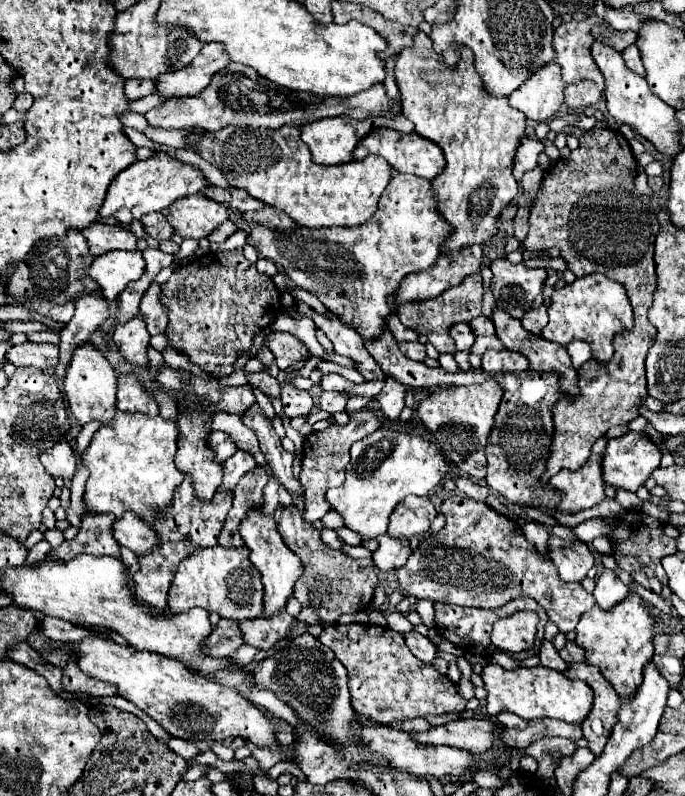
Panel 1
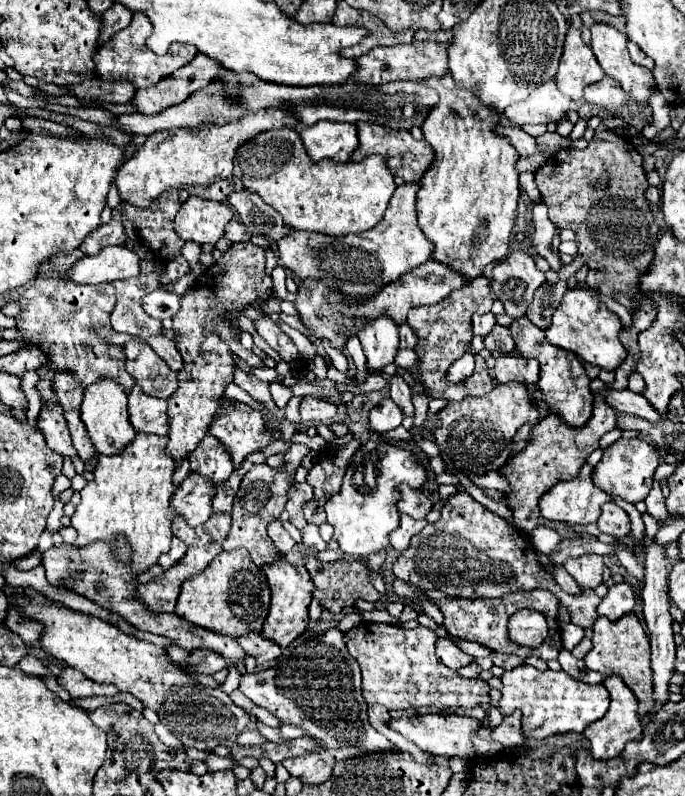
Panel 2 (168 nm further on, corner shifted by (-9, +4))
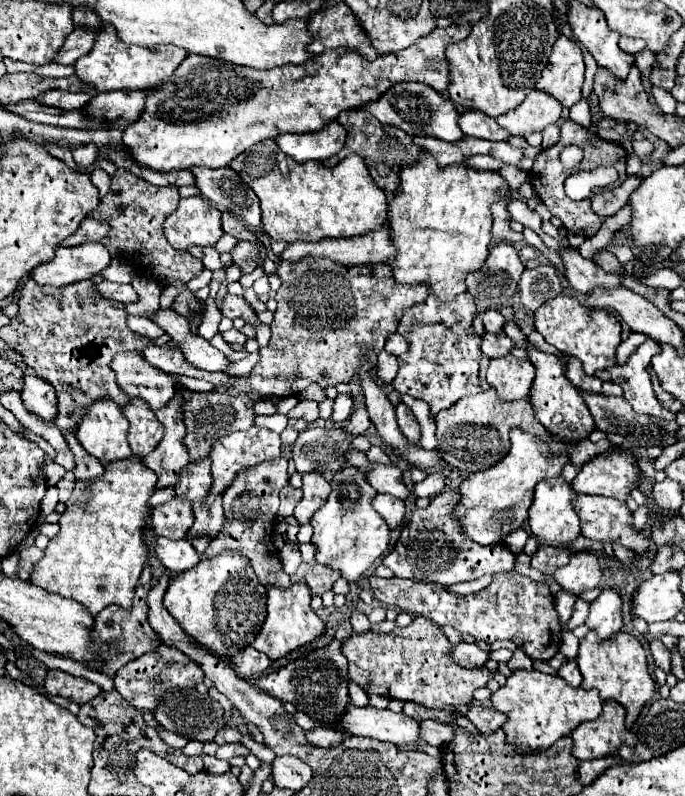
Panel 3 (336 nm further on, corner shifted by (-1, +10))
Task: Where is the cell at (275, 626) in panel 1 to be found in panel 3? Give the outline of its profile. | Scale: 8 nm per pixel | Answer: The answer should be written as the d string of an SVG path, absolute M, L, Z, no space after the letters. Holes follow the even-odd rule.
M254 646L238 652L238 656L234 656L232 662L236 666L236 672L244 678L256 678L256 676L264 674L270 666L270 658L262 652L258 652Z

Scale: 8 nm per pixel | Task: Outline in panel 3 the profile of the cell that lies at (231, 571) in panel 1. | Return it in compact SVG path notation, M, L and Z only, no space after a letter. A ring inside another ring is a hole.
M230 550L214 558L200 560L198 568L190 568L186 572L176 574L164 594L164 606L182 626L182 630L196 642L204 644L210 652L218 656L234 656L238 650L250 646L262 628L262 622L266 618L266 586L256 578L254 570L250 568L250 562L242 554Z

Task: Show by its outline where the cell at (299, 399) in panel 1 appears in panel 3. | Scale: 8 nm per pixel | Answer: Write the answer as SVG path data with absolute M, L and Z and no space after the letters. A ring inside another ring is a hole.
M300 400L290 412L288 412L290 418L304 418L308 422L314 422L318 420L320 416L320 410L318 410L318 402L314 400Z

